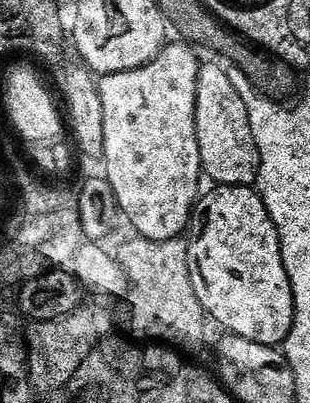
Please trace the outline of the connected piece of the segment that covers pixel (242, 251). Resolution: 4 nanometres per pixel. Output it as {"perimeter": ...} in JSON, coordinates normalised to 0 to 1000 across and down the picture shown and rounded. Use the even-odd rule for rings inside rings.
{"perimeter":[[[700,459],[684,469],[690,474],[674,474],[665,484],[658,476],[632,496],[616,526],[616,576],[623,573],[623,586],[606,586],[603,610],[610,615],[610,695],[629,717],[629,737],[642,737],[642,757],[655,757],[665,784],[684,799],[690,792],[706,809],[729,811],[723,819],[735,829],[768,831],[797,846],[823,846],[852,861],[894,861],[916,854],[945,804],[945,730],[939,727],[939,707],[906,635],[906,593],[894,586],[894,563],[881,556],[881,541],[868,536],[855,504],[816,464],[719,464]]]}

